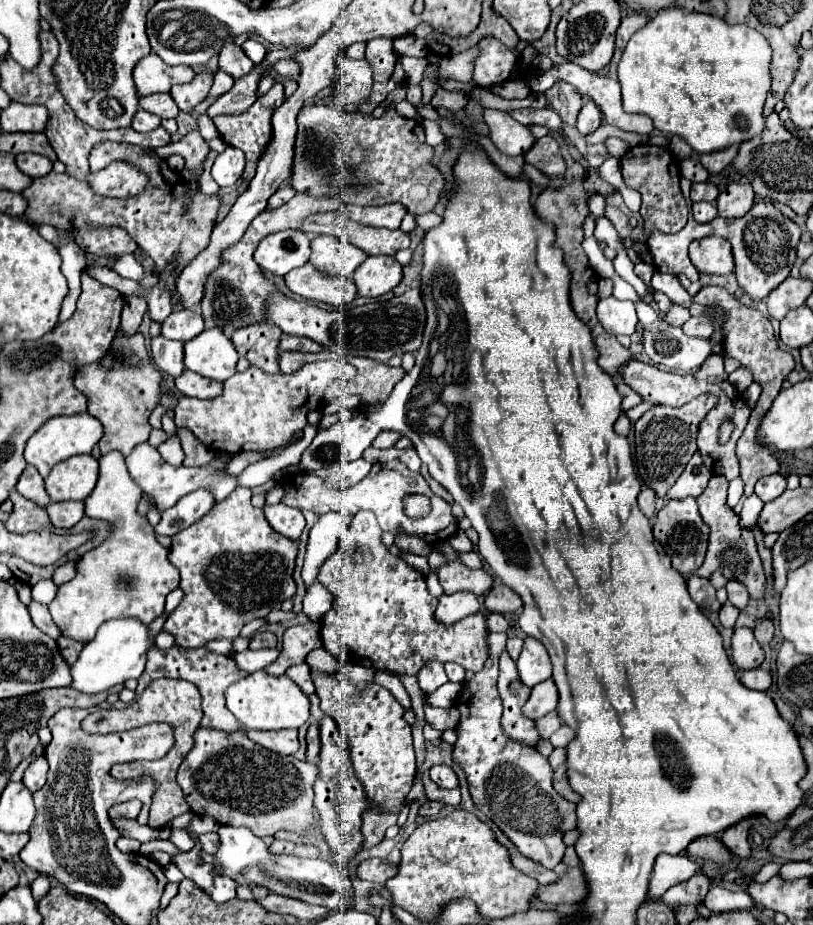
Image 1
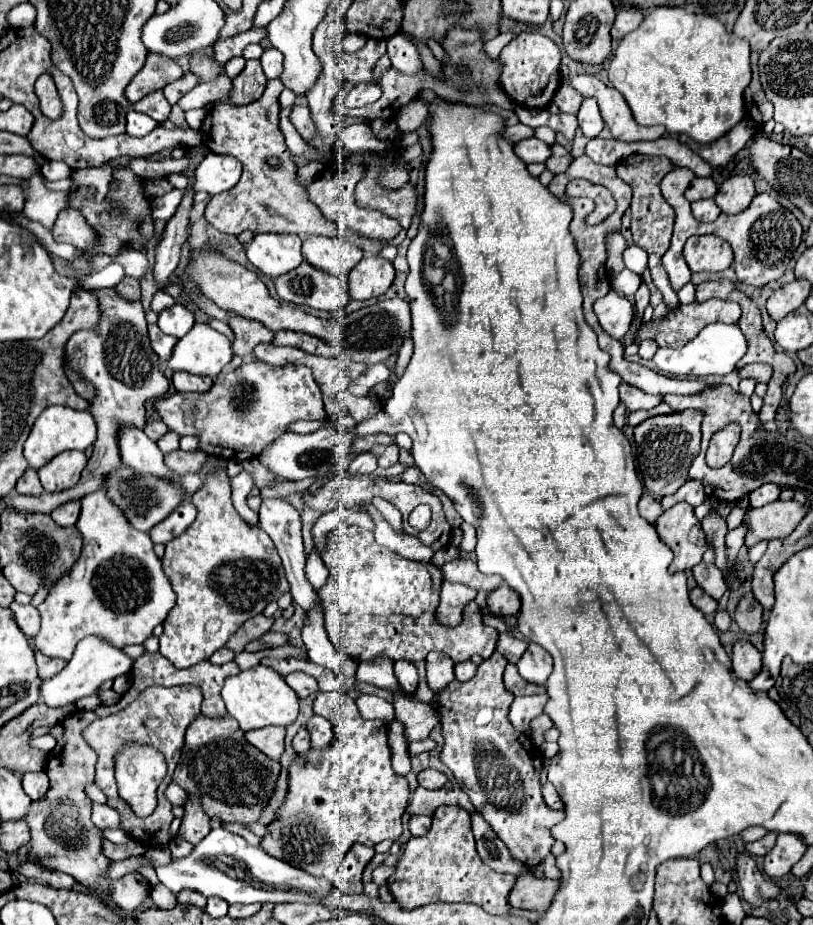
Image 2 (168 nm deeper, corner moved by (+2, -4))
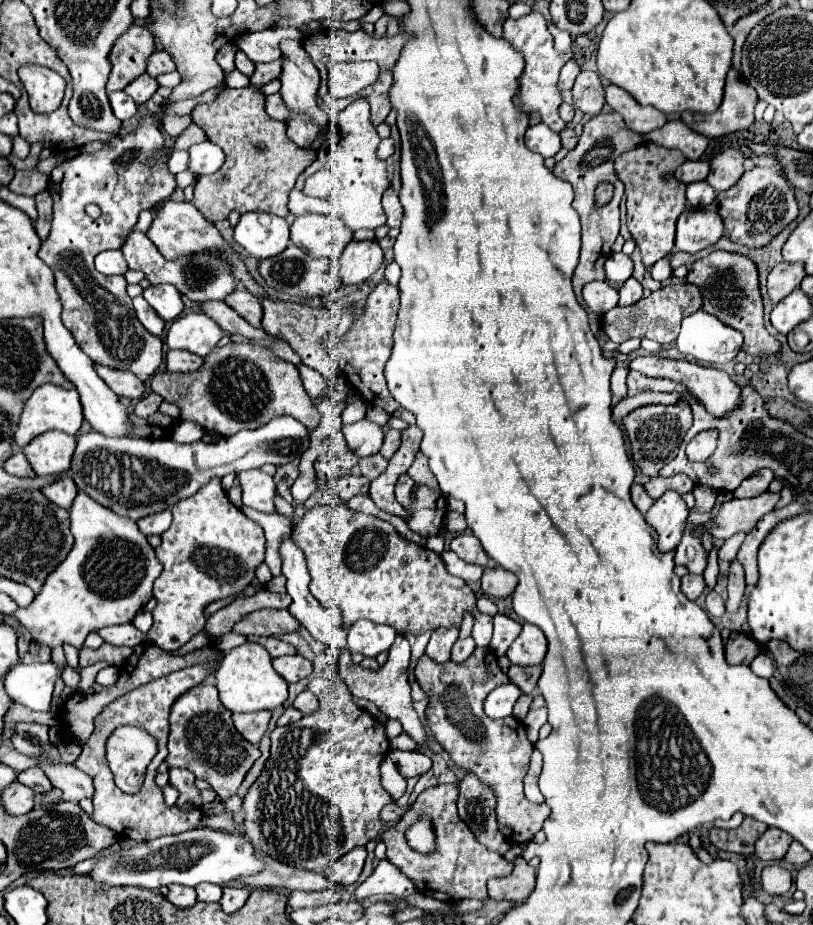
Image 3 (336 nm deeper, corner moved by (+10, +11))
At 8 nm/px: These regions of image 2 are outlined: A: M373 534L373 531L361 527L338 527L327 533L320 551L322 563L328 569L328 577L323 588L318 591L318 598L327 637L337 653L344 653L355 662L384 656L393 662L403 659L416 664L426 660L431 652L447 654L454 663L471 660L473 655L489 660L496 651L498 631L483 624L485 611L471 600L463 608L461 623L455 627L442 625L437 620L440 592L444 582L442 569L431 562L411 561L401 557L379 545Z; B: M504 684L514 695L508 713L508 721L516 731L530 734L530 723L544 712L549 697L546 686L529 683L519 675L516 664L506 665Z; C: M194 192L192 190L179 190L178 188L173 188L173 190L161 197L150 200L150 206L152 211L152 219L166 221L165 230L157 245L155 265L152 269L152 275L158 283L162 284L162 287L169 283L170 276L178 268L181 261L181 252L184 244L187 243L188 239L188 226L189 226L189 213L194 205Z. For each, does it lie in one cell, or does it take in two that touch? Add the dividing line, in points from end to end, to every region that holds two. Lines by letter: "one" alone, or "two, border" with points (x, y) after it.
A: one
B: two, border (545, 693), (533, 693), (514, 697)
C: two, border (187, 190), (177, 207), (166, 223)

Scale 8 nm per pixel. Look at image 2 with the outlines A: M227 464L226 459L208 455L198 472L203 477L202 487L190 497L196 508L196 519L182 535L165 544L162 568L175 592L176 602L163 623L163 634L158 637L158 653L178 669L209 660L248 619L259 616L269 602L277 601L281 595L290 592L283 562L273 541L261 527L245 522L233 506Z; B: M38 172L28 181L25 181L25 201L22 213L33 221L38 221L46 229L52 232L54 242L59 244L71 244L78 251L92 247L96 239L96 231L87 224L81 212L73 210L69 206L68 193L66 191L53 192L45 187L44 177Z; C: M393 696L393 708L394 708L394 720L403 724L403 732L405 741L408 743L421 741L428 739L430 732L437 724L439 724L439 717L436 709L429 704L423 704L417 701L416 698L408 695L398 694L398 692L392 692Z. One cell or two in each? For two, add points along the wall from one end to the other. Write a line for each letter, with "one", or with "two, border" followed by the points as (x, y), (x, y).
A: one
B: two, border (69, 208), (63, 208), (56, 215), (51, 230)
C: one

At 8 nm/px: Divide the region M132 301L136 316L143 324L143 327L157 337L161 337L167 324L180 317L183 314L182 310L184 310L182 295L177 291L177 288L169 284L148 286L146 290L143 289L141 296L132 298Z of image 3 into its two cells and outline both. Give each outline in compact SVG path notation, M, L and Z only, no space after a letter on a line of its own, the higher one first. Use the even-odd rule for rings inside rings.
M173 285L148 286L146 290L143 289L142 296L146 303L150 304L150 308L153 308L153 311L157 312L166 324L170 324L183 314L184 302L182 295Z
M142 295L132 298L132 301L136 316L143 327L153 336L161 337L164 334L164 328L167 326L166 322L158 316L157 312L153 311L153 308L150 308L150 304L146 303Z

